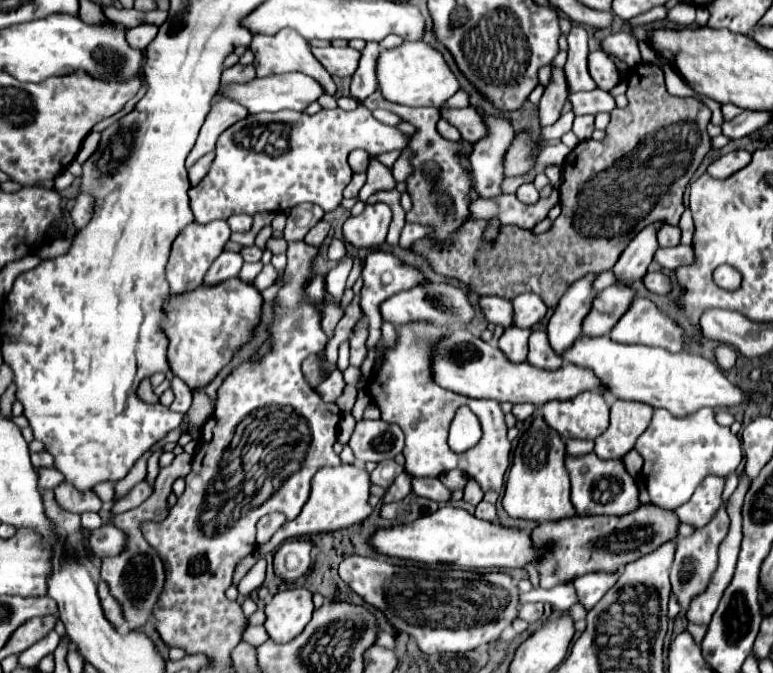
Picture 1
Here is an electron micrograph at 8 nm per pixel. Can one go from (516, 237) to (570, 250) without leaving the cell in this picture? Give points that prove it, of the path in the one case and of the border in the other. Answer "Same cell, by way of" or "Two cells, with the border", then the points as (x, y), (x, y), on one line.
Same cell, by way of (545, 239)

